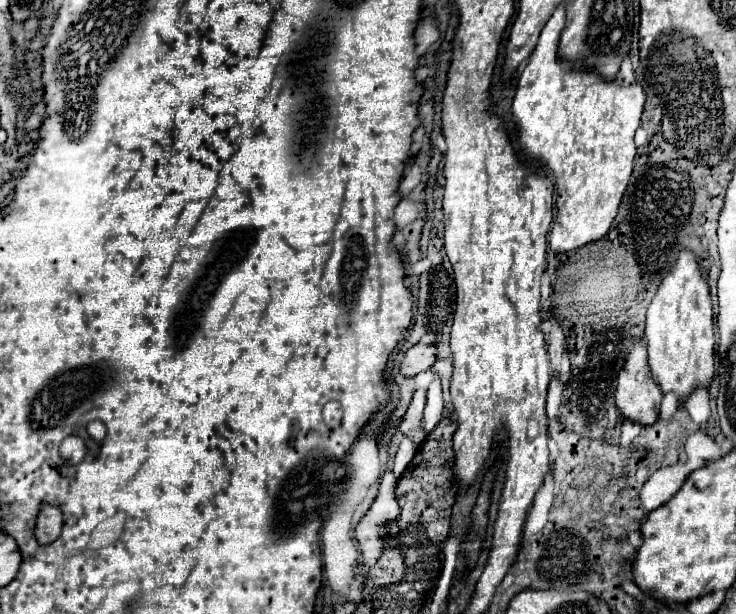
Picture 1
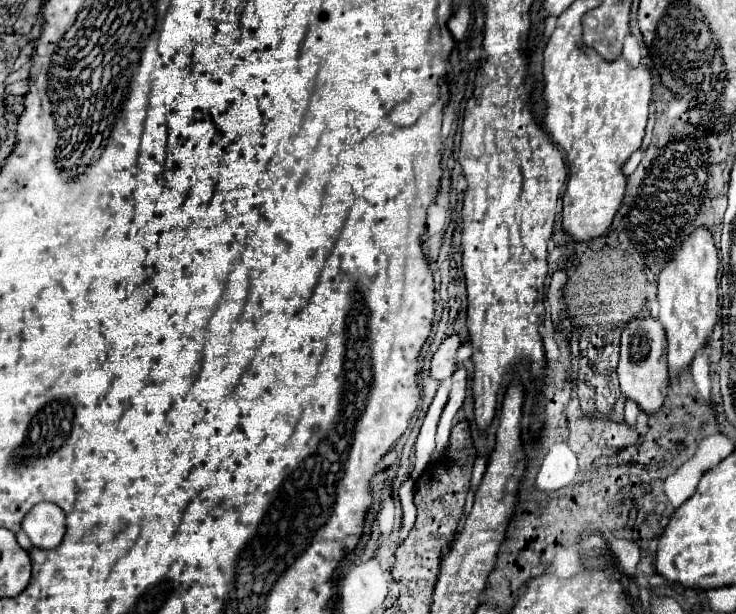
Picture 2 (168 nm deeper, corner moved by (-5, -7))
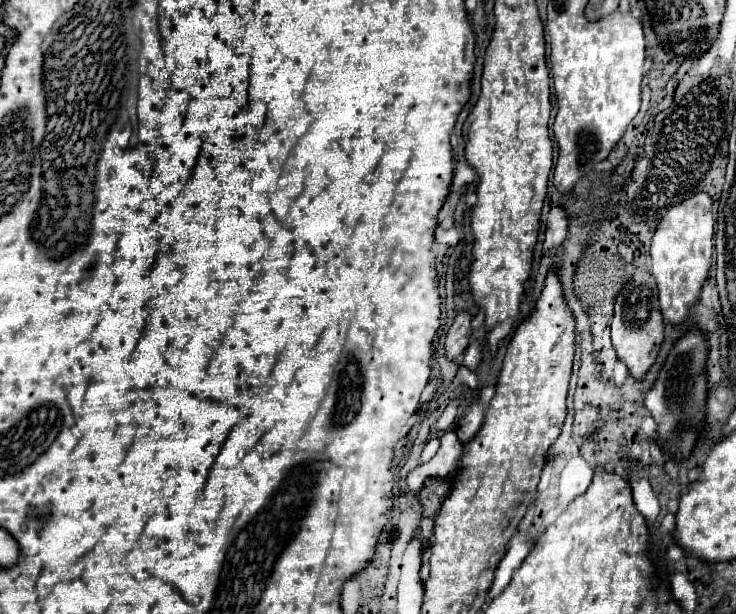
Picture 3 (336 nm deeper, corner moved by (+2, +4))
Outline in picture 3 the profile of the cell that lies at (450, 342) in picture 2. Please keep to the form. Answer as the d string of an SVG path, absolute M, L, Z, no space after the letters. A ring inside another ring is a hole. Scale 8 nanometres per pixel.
M462 312L456 316L456 320L446 336L446 356L450 360L460 360L460 356L468 348L470 336L472 336L470 322L472 322L472 316L468 312Z

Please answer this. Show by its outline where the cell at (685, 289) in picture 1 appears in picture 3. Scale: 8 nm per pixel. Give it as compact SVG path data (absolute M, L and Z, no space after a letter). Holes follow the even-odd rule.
M706 192L688 196L662 216L652 236L652 246L650 246L652 274L658 282L664 322L680 324L688 316L690 306L700 296L700 290L708 278L710 260L712 260L712 238L714 238L714 218L710 208L712 200Z

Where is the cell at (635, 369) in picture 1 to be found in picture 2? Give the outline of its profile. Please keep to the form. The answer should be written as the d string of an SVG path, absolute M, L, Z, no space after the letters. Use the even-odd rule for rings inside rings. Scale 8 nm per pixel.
M639 315L635 317L621 335L621 359L617 365L617 375L619 375L619 385L621 393L635 401L639 409L645 413L655 413L661 409L665 397L667 397L667 387L669 387L669 373L667 373L667 347L665 347L665 331L659 321L651 319L649 315Z

